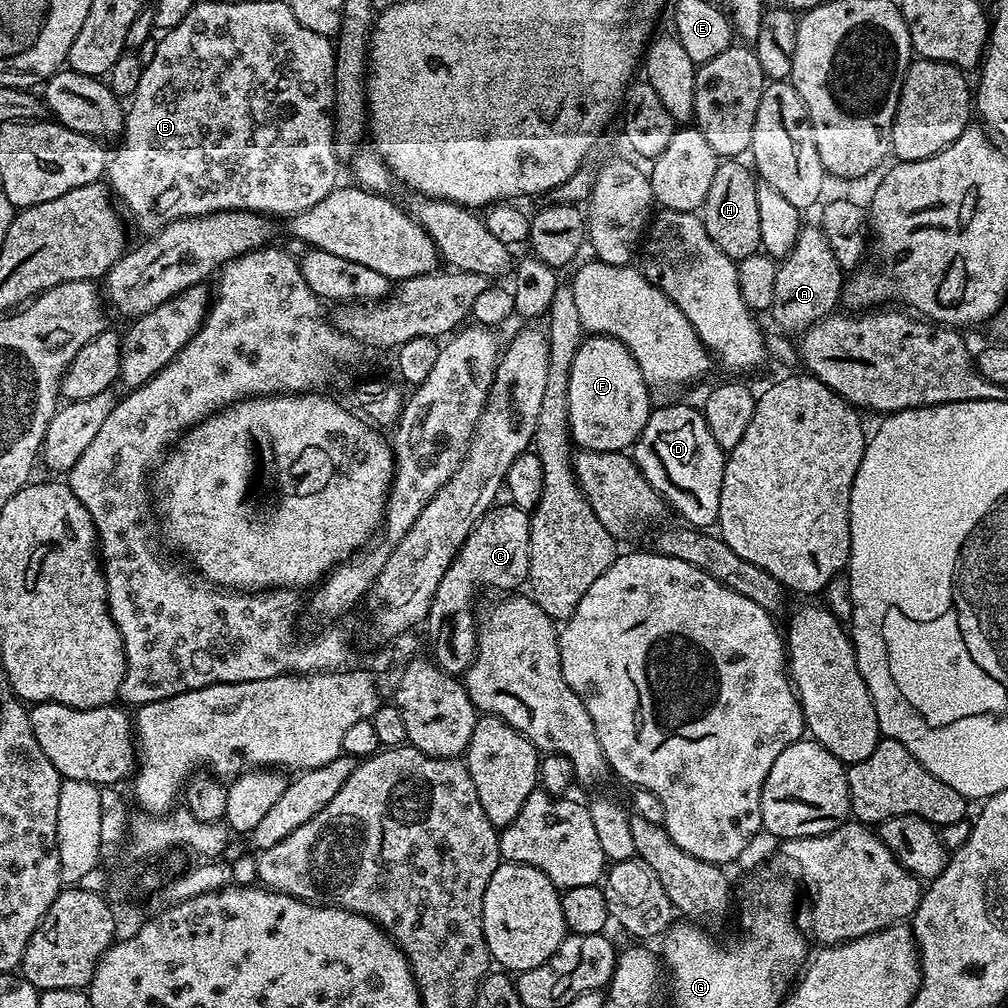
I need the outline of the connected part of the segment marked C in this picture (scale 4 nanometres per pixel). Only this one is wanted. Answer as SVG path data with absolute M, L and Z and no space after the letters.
M500 502L470 530L466 542L454 562L442 574L434 602L430 602L426 629L432 643L431 659L444 672L459 677L467 672L476 657L478 616L472 613L472 599L479 588L497 588L508 594L528 579L530 566L530 526L532 518L510 502Z

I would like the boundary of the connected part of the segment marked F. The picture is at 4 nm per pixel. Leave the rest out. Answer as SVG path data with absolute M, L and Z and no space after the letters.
M589 335L574 354L574 366L570 366L570 386L568 387L568 426L577 449L598 450L599 452L623 452L635 445L636 439L654 411L648 384L638 370L638 362L622 342L609 336Z

